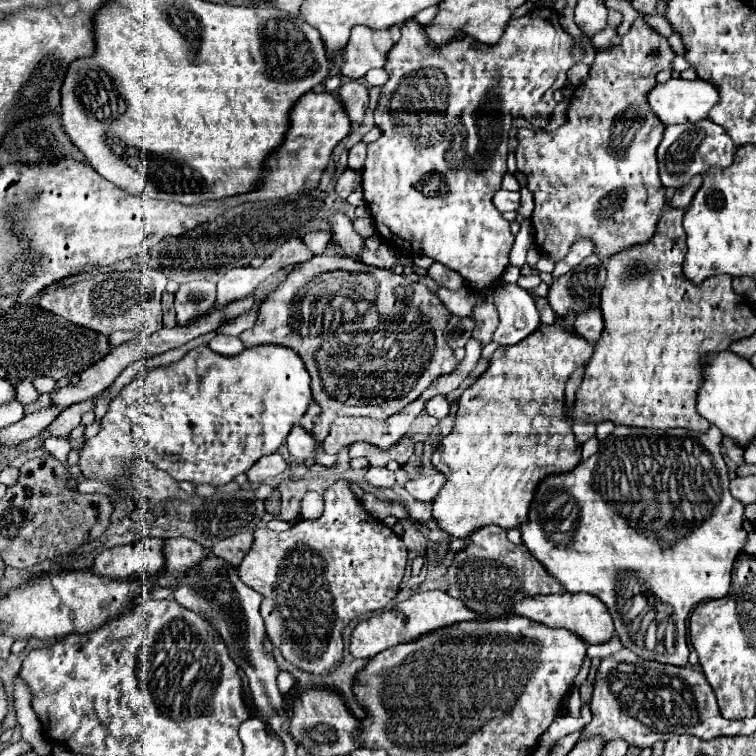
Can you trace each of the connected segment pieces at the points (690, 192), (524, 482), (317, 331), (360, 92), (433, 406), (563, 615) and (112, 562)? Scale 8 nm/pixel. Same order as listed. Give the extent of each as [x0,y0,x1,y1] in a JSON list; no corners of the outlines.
[[672,176,704,208],[432,324,594,538],[240,254,458,440],[338,82,368,126],[426,394,448,418],[512,592,614,644],[92,538,164,578]]

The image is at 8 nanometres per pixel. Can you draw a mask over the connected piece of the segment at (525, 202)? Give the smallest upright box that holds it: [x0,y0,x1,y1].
[518,186,534,216]

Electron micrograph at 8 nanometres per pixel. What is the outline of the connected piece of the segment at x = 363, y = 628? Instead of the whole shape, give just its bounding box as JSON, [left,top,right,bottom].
[350,590,476,658]

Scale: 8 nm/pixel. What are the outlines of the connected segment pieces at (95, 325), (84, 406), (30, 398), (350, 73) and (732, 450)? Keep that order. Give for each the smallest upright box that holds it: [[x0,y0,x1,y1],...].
[[38,268,168,340],[44,400,96,438],[16,380,40,404],[342,26,386,80],[722,438,744,466]]

